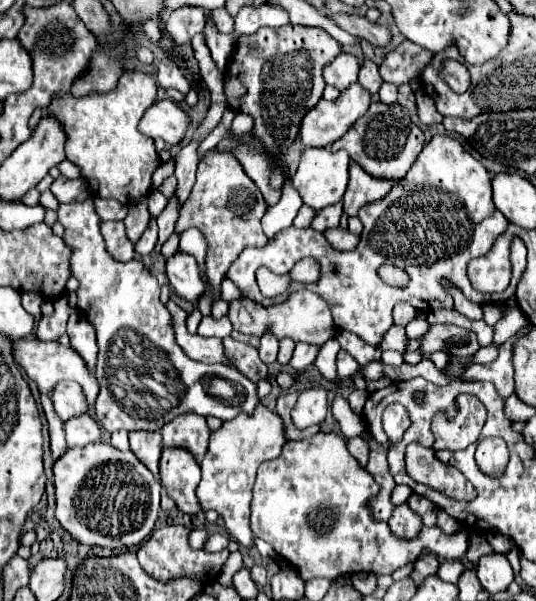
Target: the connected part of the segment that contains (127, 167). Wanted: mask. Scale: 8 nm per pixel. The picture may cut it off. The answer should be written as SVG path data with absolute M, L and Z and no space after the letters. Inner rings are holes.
M134 71L134 73L122 75L122 79L118 81L118 85L112 91L108 91L108 93L90 93L90 95L84 95L84 97L74 97L72 93L66 93L66 95L54 95L54 99L50 101L48 115L54 115L62 123L62 129L66 131L66 159L70 159L72 163L76 163L82 169L82 177L88 181L88 185L92 189L92 195L102 197L102 199L116 199L120 203L132 203L132 201L136 201L136 199L140 199L140 197L144 197L144 195L150 193L150 189L152 189L152 175L160 167L160 157L158 157L158 153L154 149L154 141L138 131L138 121L140 121L140 117L144 115L144 111L154 101L156 101L156 81L148 73L142 73L142 71Z

